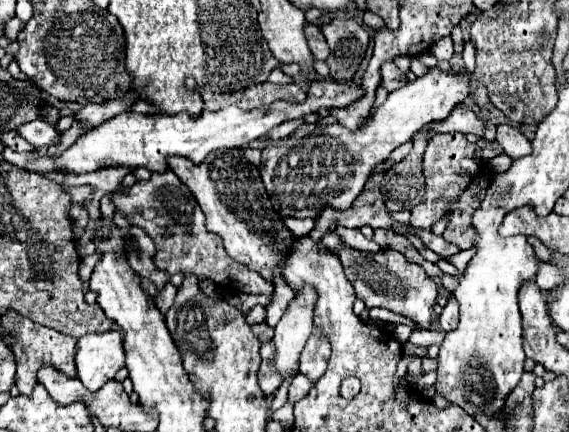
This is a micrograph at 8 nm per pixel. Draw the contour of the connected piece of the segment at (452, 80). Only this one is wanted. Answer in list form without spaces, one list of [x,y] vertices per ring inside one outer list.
[[[430,68],[426,74],[402,88],[390,92],[388,100],[376,110],[364,128],[350,132],[342,130],[340,136],[320,134],[316,126],[306,126],[290,138],[262,150],[264,186],[270,198],[280,198],[280,214],[294,218],[318,218],[326,206],[348,210],[356,196],[362,192],[370,170],[384,162],[388,154],[426,124],[444,120],[464,98],[470,94],[470,74],[466,70],[440,70]]]

